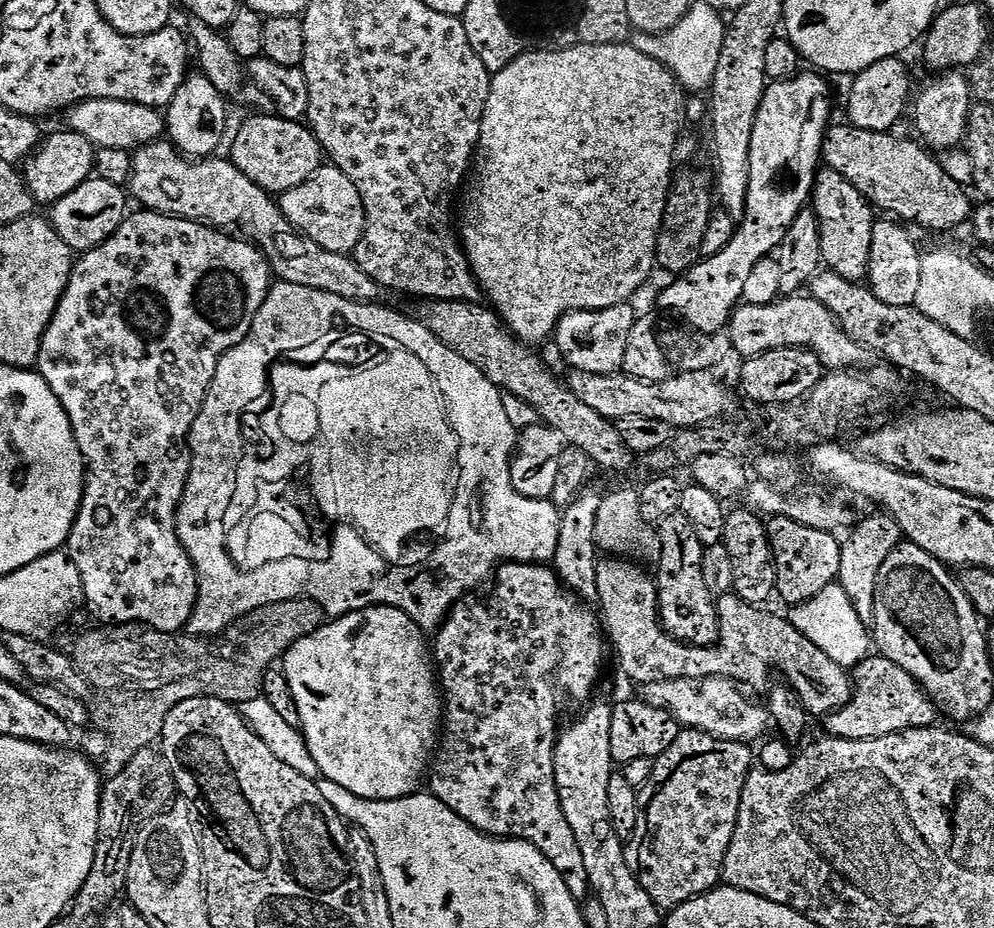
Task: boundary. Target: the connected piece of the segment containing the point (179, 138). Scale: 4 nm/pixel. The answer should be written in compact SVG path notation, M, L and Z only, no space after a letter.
M203 74L189 75L166 109L166 130L171 143L189 158L215 157L219 153L216 151L223 144L225 147L226 137L229 135L228 104L229 101L224 95L214 90L214 82L210 82L210 78Z

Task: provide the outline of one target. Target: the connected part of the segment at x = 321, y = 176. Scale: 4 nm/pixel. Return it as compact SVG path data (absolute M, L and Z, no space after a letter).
M335 166L320 167L305 184L294 186L294 190L283 193L278 203L282 214L286 214L293 226L318 242L318 246L335 252L352 254L370 223L358 186Z

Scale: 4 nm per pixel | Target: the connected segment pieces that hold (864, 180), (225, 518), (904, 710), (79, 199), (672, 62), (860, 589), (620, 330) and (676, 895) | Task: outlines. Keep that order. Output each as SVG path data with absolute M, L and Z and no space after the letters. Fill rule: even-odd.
M851 122L843 123L833 123L824 136L823 163L838 170L838 174L842 174L846 182L853 184L866 197L873 209L908 226L920 223L932 232L952 232L963 224L965 227L971 221L974 203L972 204L971 198L968 197L969 189L954 182L943 170L939 159L923 143L915 144L914 141L907 140L904 136L896 136L897 134L892 132L862 130L855 128Z
M283 282L273 283L268 291L266 302L262 306L262 310L258 310L258 318L254 318L254 326L250 330L250 334L246 334L246 338L242 342L238 342L238 346L234 346L228 353L218 362L218 370L214 374L214 382L210 386L210 390L206 394L206 398L202 402L202 410L198 414L198 418L194 418L194 426L188 435L188 449L192 452L192 469L190 470L190 478L186 482L186 490L182 494L182 502L178 506L178 514L176 515L176 529L178 530L178 538L182 542L182 546L186 550L186 554L191 558L192 565L196 567L196 581L198 582L198 594L196 595L196 605L188 619L187 631L194 636L218 636L225 632L229 626L236 623L241 616L247 615L249 612L258 608L265 608L271 604L282 602L283 600L294 600L300 597L308 597L311 600L317 600L321 607L325 609L329 617L335 618L345 616L348 612L357 612L363 608L375 608L377 604L385 604L391 608L402 610L409 618L418 625L425 634L432 634L439 629L444 623L444 619L448 617L449 612L459 600L465 596L475 593L476 588L484 579L491 577L495 573L497 567L505 562L515 562L517 564L548 564L555 561L556 551L558 550L558 534L560 533L561 509L554 507L550 502L542 500L531 500L526 498L514 488L512 481L512 456L516 452L516 438L518 435L517 425L512 425L512 416L508 413L508 408L504 405L505 397L500 389L494 386L494 382L490 382L490 378L486 378L486 374L482 374L482 370L478 370L478 366L470 366L470 362L466 362L466 358L462 358L462 354L454 354L454 350L450 350L450 346L446 346L434 334L430 334L430 330L426 330L426 326L422 326L411 315L403 316L400 312L395 312L392 308L383 308L383 303L359 304L358 302L350 302L346 298L338 298L338 294L326 294L322 290L310 290L306 286L294 286L293 284L285 284ZM432 372L440 372L440 388L436 385L436 380L432 377ZM278 498L292 498L296 500L296 504L292 504L292 508L296 508L296 512L300 512L300 520L308 520L308 540L312 540L313 546L316 544L316 532L320 532L320 512L324 512L324 516L340 516L340 520L356 520L361 528L371 536L372 541L380 544L380 548L384 548L384 552L388 552L388 556L396 556L396 552L400 552L400 544L404 544L404 540L408 540L408 536L412 536L412 532L420 532L420 528L432 528L432 524L440 524L440 520L444 520L444 512L448 512L448 507L452 504L455 511L452 511L452 528L448 532L448 545L440 552L436 552L436 560L427 563L427 567L417 572L407 572L401 568L392 568L389 570L385 566L384 560L380 560L380 556L364 558L361 564L343 564L337 562L329 568L320 568L314 560L302 564L302 556L298 554L298 536L292 530L292 526L278 516Z
M872 654L854 669L854 691L850 702L829 714L826 724L836 728L835 739L869 740L886 738L895 732L905 732L907 728L933 727L937 723L936 716L936 703L924 693L924 687L913 676L886 657Z
M99 178L87 180L74 194L66 194L56 204L51 205L50 223L52 229L71 246L73 253L83 254L106 242L129 215L130 196L124 188L113 186L111 182Z
M696 2L677 28L659 34L637 35L634 46L642 50L642 54L665 64L675 74L681 88L689 93L707 93L714 82L714 72L718 70L725 31L726 20L720 11L706 2Z
M889 514L868 516L859 521L856 527L847 533L848 541L842 544L842 562L840 563L839 583L850 600L854 602L854 610L858 610L858 618L866 625L875 625L874 602L878 590L878 574L882 570L882 562L894 554L894 550L902 542L902 533L896 519Z
M626 303L606 310L582 310L563 316L554 333L554 345L568 359L569 369L586 374L620 372L626 358L626 342L630 342L630 330L634 330L638 319L632 307L631 303Z
M693 728L681 729L678 738L671 743L670 749L666 750L661 756L656 757L652 765L652 773L647 782L638 790L638 825L635 827L634 834L628 838L625 843L624 853L626 862L635 877L638 878L639 885L646 890L661 911L669 912L679 905L694 899L694 897L703 896L705 892L710 892L719 885L723 877L723 869L726 851L730 848L730 842L733 841L734 830L736 829L738 808L741 806L742 790L745 788L745 780L748 773L754 766L754 752L745 741L720 739L712 734L706 734L704 731L694 730Z

